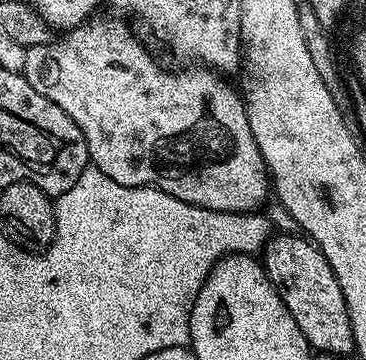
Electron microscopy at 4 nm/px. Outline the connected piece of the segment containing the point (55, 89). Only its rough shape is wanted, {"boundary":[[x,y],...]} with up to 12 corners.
{"boundary":[[123,18],[26,47],[24,79],[127,187],[260,211],[241,92],[159,67]]}

